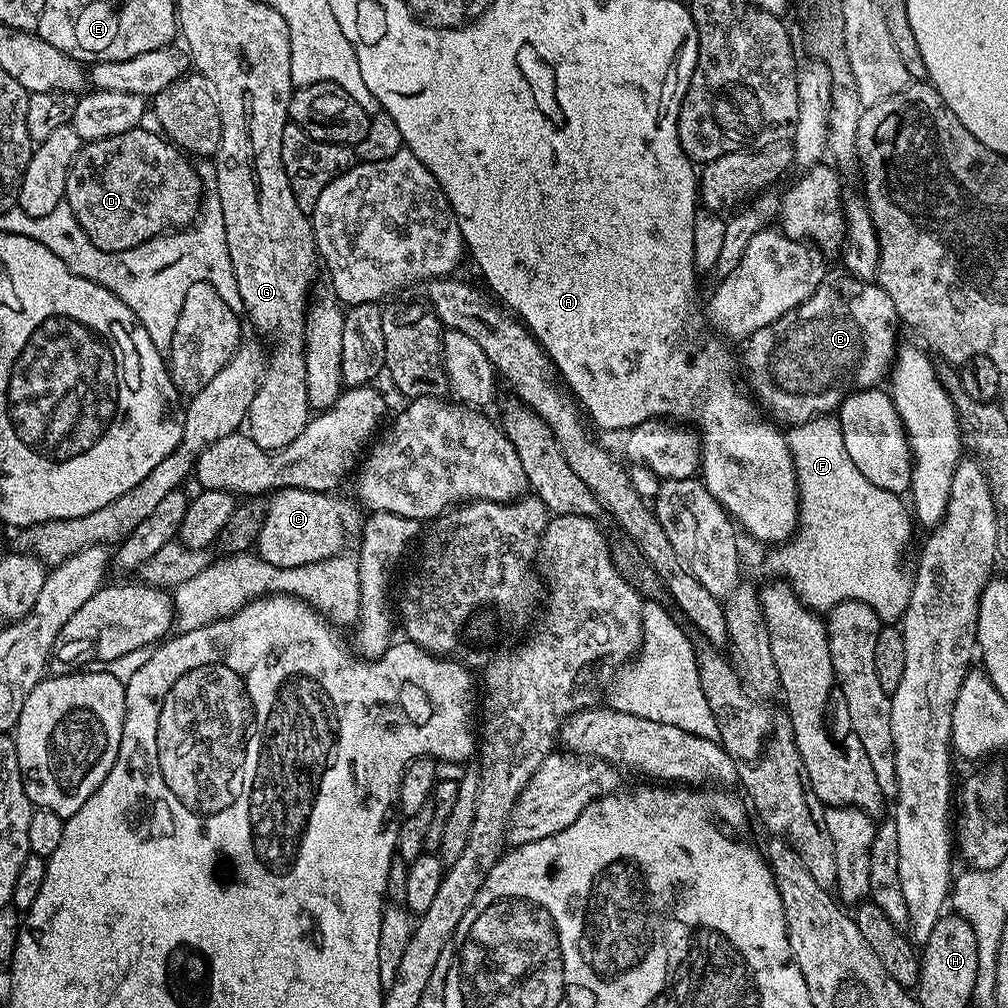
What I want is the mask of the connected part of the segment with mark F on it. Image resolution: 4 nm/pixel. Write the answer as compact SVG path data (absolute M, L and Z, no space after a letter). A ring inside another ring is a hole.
M835 415L815 416L813 420L807 420L801 424L791 425L787 429L788 449L792 455L794 462L794 470L796 471L796 493L800 495L800 514L796 522L796 531L784 541L783 544L777 544L771 549L772 552L765 558L764 564L773 573L773 577L779 578L785 584L789 584L794 590L794 594L808 608L815 610L817 613L827 613L835 604L841 604L847 600L857 600L858 602L866 602L880 616L881 621L896 622L901 619L906 610L906 606L910 602L910 594L912 593L912 576L904 568L900 568L900 555L904 552L904 547L908 544L908 538L914 529L913 521L910 519L909 509L906 507L905 501L899 495L890 493L889 490L882 490L881 487L874 486L873 482L868 482L862 476L861 471L854 466L850 457L846 454L845 443L842 438L842 430Z

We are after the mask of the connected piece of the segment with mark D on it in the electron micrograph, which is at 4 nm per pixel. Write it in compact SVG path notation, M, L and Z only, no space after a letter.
M141 127L126 130L110 138L85 143L81 147L70 166L64 198L74 218L78 218L82 230L88 235L90 242L98 246L98 250L130 250L156 236L165 235L168 229L183 230L197 219L202 207L202 187L200 188L200 176L191 162L193 163L181 149L160 132L151 132Z

